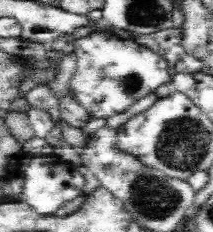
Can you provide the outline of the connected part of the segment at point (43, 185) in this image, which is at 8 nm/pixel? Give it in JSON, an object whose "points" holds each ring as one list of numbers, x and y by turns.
{"points":[[34,154,32,158,24,160,24,168,22,168,22,176,26,180,22,194,18,194,20,202,30,204,36,214,56,214,64,202,74,200,76,196,84,194,84,176,80,172,76,172,76,168,72,168,70,164,58,160,54,154,52,156,40,156]]}

